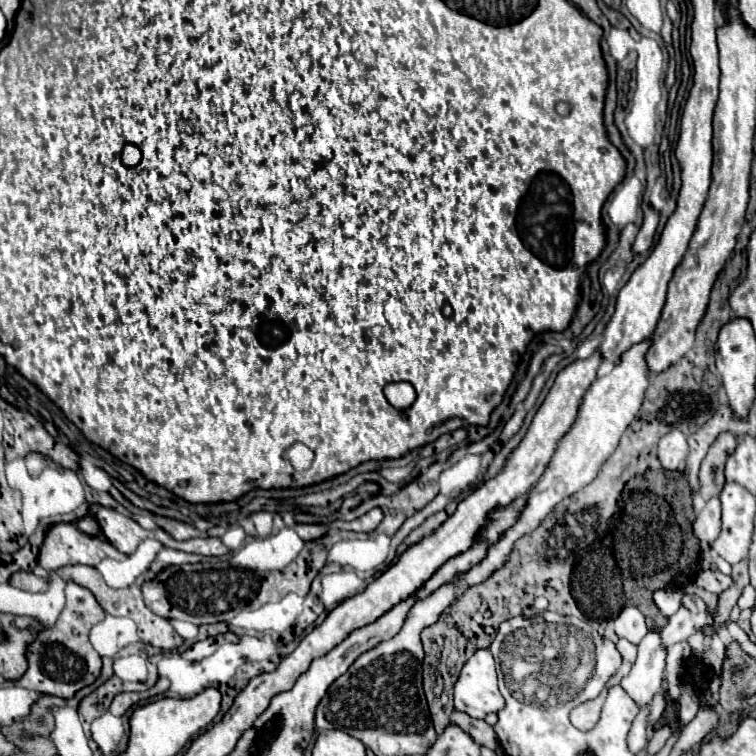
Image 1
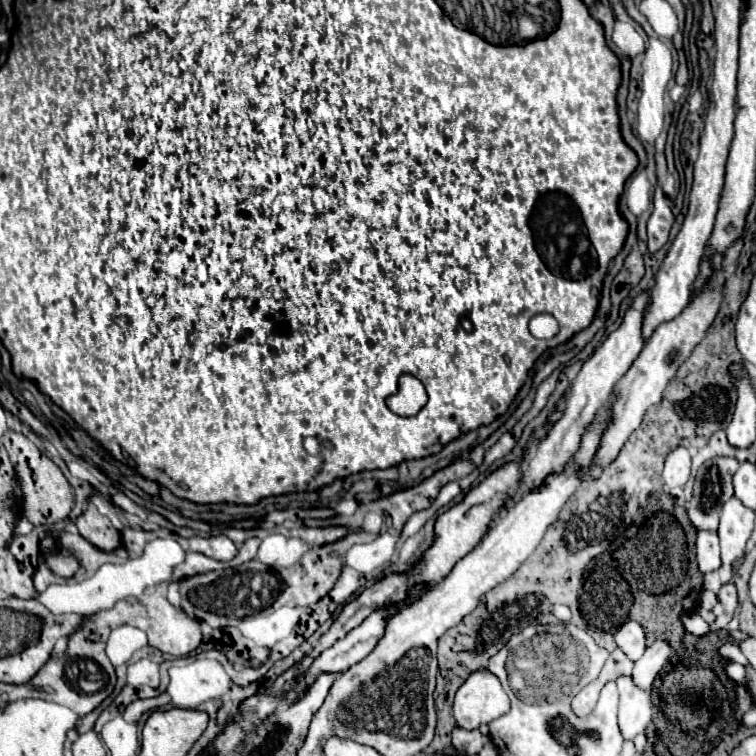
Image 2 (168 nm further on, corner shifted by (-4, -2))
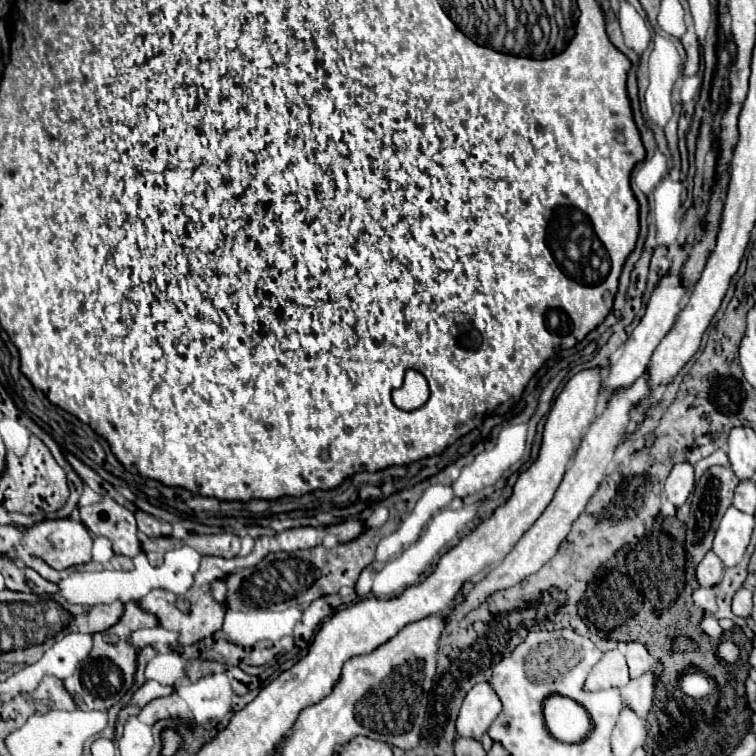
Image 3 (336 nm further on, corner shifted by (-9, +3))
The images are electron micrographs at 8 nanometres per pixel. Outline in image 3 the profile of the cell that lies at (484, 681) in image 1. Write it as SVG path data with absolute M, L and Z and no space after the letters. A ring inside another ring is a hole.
M476 683L468 691L460 707L456 719L456 733L460 737L474 737L476 741L480 741L500 711L502 703L490 683Z

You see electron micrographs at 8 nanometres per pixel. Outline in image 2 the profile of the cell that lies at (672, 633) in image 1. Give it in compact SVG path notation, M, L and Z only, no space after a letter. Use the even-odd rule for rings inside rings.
M657 640L653 642L643 658L639 658L633 666L633 678L635 678L635 684L639 688L651 688L653 680L657 678L657 674L663 670L665 662L671 658L671 654L675 652L675 648L667 642L667 640Z

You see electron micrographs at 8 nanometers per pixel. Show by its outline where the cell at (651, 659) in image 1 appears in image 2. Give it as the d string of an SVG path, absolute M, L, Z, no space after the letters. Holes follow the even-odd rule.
M621 676L617 680L621 702L619 702L619 726L625 740L633 740L641 734L653 716L651 690L633 686L633 676Z

